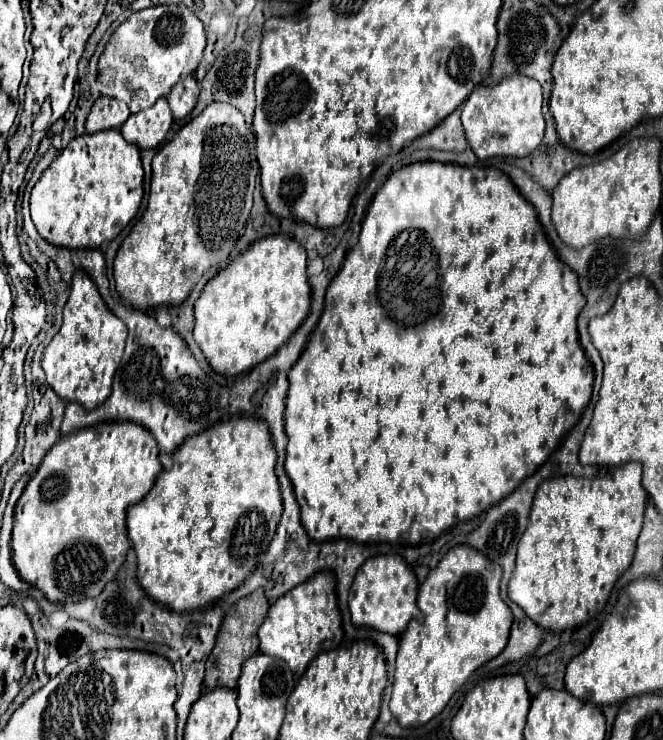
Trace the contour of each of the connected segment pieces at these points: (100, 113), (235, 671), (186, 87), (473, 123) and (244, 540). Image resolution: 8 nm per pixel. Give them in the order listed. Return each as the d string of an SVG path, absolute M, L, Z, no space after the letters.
M98 97L92 105L92 111L86 119L86 131L98 133L104 129L120 127L128 119L130 111L124 101L116 101L112 97Z
M256 589L252 595L240 599L224 617L224 623L220 627L220 633L216 637L216 645L206 661L206 677L204 677L204 685L206 689L214 689L214 687L228 687L228 689L236 689L238 679L240 679L240 667L242 663L258 653L258 627L262 625L262 621L268 615L268 607L270 601L266 599L264 589Z
M188 75L184 81L180 81L168 95L170 109L174 113L174 119L184 119L196 105L198 99L198 83L194 75Z
M508 75L496 85L476 87L462 107L468 145L480 161L490 157L526 157L544 137L540 83L524 75Z
M234 415L230 419L218 421L216 425L208 427L202 433L196 433L192 437L188 437L178 451L174 451L172 455L172 469L170 471L162 471L152 489L148 491L148 495L130 507L128 511L128 519L126 519L126 527L128 527L128 537L132 541L132 547L136 551L138 557L138 583L142 585L142 589L148 593L148 597L152 597L154 601L160 601L162 605L168 605L170 609L180 611L192 611L192 609L202 609L208 607L212 603L216 603L220 597L224 597L226 593L234 591L246 577L246 573L256 567L260 563L260 559L266 555L266 549L276 533L278 521L282 517L282 497L280 497L280 485L274 473L274 463L276 463L276 451L270 439L270 431L268 425L264 425L264 419L258 417L246 417L246 415Z

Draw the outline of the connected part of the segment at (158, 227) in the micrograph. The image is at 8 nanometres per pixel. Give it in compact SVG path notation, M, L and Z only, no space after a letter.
M214 101L198 117L186 123L172 141L156 153L152 161L148 207L130 235L122 241L114 259L114 281L120 297L138 309L180 305L210 267L226 261L238 235L244 231L252 209L252 191L258 171L256 137L236 107Z

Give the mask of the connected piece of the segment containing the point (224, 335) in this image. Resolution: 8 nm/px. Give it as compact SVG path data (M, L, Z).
M270 235L252 243L244 253L228 263L224 271L212 277L194 305L194 337L204 351L210 367L226 377L240 375L260 361L268 359L288 337L300 327L310 311L310 283L306 275L306 253L304 247L292 241L290 235Z

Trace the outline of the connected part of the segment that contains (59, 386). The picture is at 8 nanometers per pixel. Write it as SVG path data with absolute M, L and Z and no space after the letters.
M76 271L64 307L64 323L44 349L42 369L48 385L64 401L76 401L86 409L102 405L112 393L112 379L124 353L126 335L126 325L106 307L88 273Z

